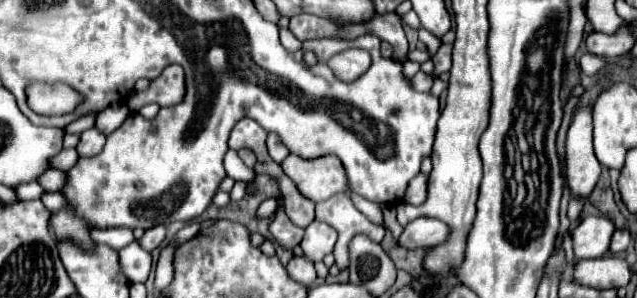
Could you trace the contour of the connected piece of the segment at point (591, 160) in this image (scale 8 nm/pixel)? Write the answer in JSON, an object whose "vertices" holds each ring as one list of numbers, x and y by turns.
{"vertices":[[580,107,566,137,566,169,572,195,590,195,602,165,592,151,592,109]]}

